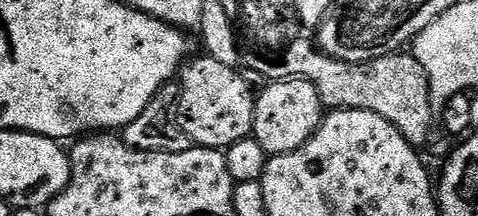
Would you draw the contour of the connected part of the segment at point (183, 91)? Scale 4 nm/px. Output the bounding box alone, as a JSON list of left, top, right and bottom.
[178,57,255,149]

